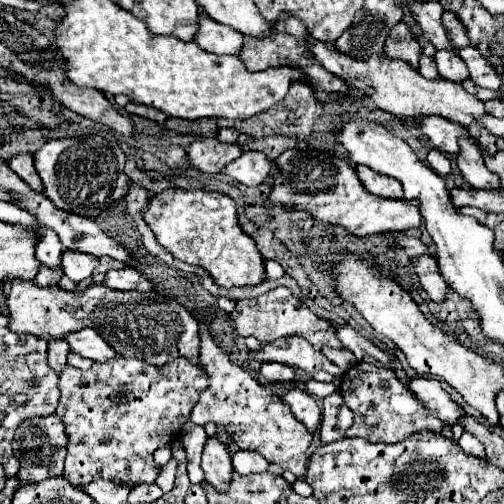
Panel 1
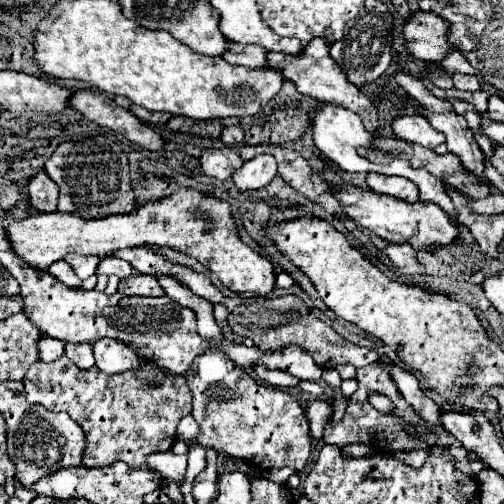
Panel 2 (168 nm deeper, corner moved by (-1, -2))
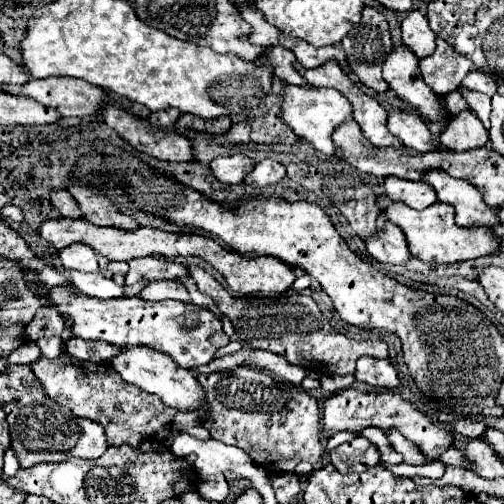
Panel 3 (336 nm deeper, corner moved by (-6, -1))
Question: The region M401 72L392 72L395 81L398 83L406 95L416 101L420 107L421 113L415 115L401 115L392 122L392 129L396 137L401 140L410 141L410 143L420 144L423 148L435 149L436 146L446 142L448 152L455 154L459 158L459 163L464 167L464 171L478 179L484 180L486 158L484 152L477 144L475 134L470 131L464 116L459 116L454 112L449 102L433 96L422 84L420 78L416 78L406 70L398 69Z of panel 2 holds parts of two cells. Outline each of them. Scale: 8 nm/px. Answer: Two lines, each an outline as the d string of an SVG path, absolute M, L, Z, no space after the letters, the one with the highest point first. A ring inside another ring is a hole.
M398 70L401 72L392 72L395 81L399 86L401 86L401 88L403 88L403 90L405 90L408 97L411 97L411 99L418 103L421 110L421 116L428 119L431 126L433 126L435 130L439 130L440 132L444 133L446 138L446 146L448 146L448 152L455 154L456 157L459 158L459 163L462 164L462 167L464 167L464 171L466 171L466 173L477 176L478 179L484 180L486 158L484 156L484 152L482 152L482 149L477 144L475 134L470 131L470 127L468 127L464 116L459 116L459 114L456 114L454 109L446 100L433 96L425 88L424 84L422 84L420 78L412 76L406 70Z
M421 113L399 116L392 122L392 129L399 139L420 144L423 148L435 149L446 140L444 133L435 130Z

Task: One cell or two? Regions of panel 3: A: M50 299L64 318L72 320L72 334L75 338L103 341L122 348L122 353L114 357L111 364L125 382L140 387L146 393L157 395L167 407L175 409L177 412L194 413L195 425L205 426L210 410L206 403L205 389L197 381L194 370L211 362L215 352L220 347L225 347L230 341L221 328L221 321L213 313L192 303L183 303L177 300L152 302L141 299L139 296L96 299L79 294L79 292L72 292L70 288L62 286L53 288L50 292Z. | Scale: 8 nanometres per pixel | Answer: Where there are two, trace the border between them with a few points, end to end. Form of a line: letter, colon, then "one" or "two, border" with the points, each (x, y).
A: two, border (122, 348), (126, 345), (151, 346), (160, 352), (168, 354), (180, 366), (193, 370)

